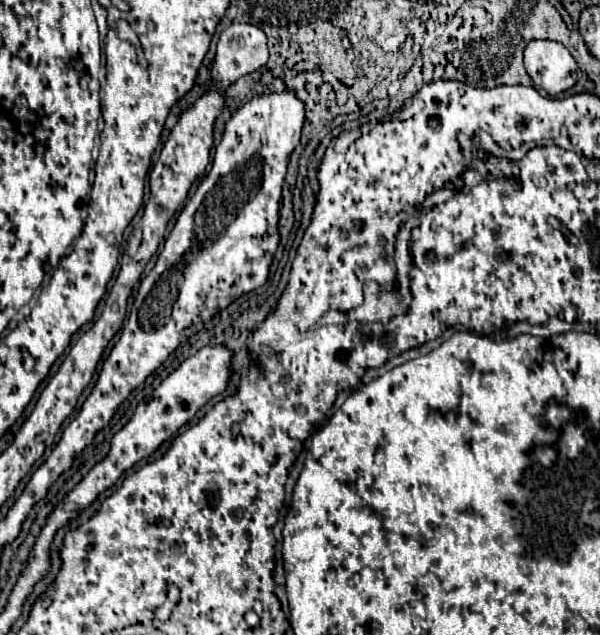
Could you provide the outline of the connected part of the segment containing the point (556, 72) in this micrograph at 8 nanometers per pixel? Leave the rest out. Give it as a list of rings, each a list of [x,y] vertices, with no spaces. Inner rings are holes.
[[[530,41],[524,51],[524,67],[534,85],[560,95],[576,85],[578,65],[570,51],[556,41]]]

